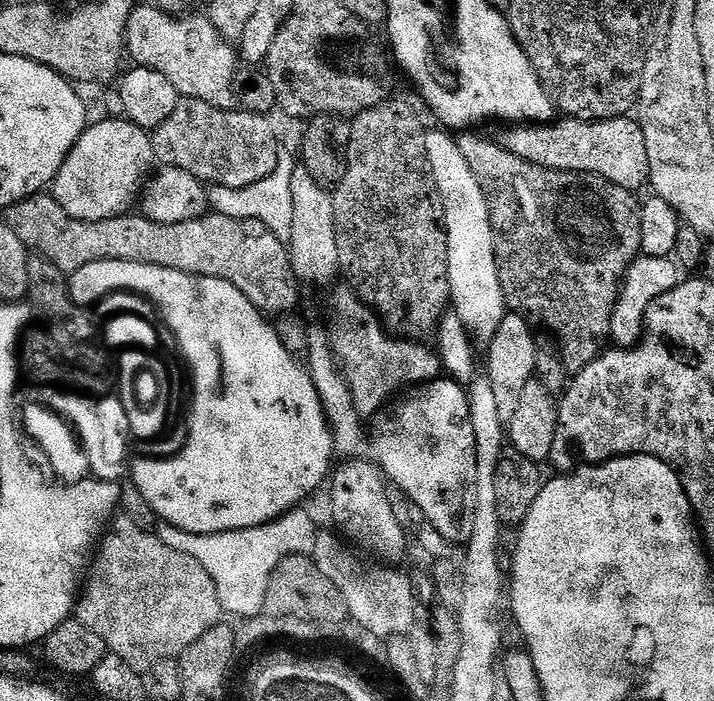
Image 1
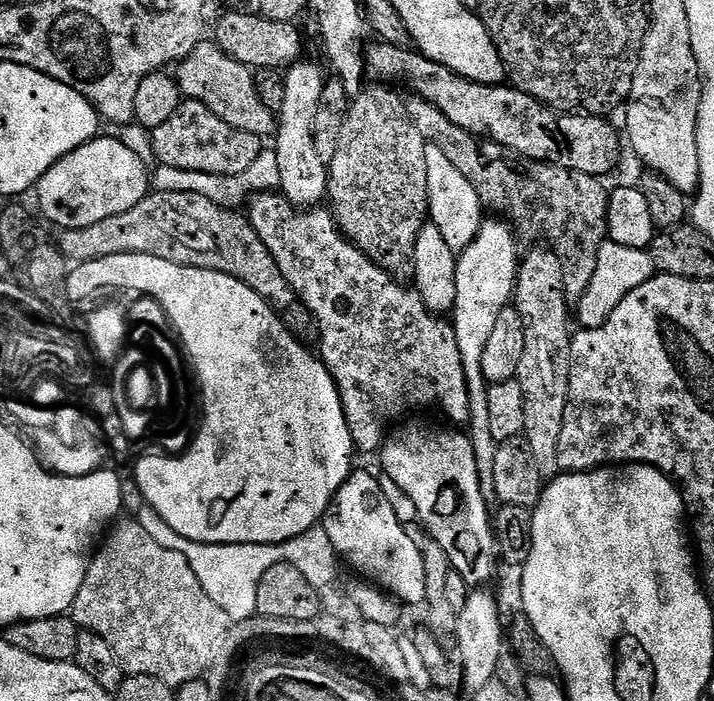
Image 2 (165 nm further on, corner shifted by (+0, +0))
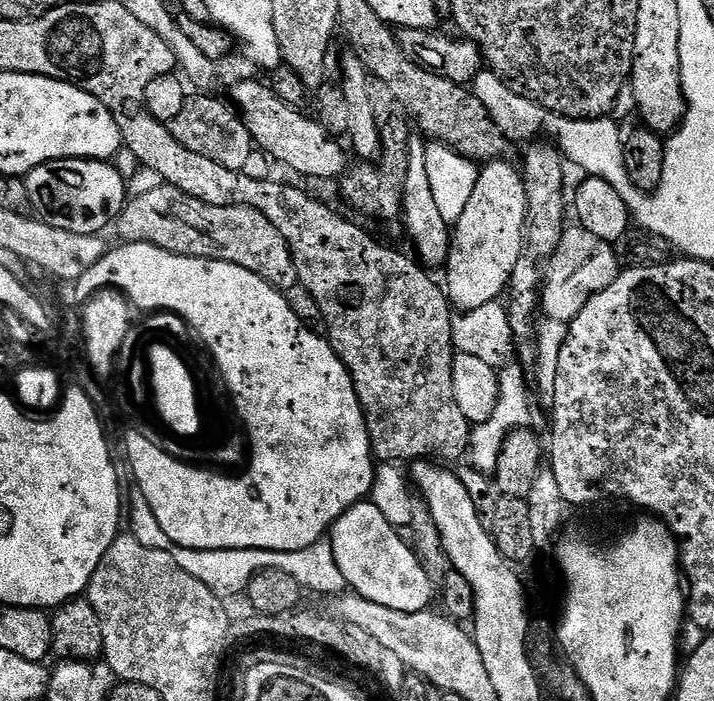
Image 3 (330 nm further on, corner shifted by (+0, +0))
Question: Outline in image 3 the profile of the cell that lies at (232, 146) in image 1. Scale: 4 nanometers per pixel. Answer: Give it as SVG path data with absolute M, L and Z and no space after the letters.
M192 94L182 106L178 118L171 122L174 138L186 146L186 150L194 150L194 154L203 154L218 162L218 166L226 166L226 170L242 172L250 154L254 151L252 135L246 130L244 121L235 107L223 104L212 94Z

